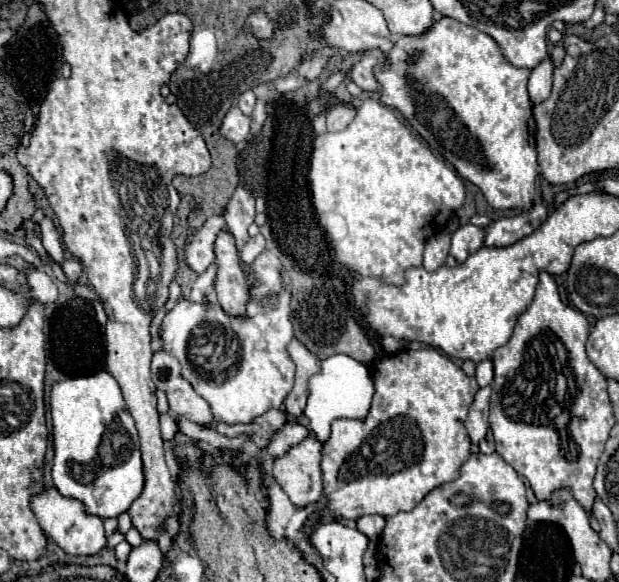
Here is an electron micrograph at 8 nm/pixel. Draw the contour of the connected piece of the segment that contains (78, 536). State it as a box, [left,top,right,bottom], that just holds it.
[30,486,106,556]

